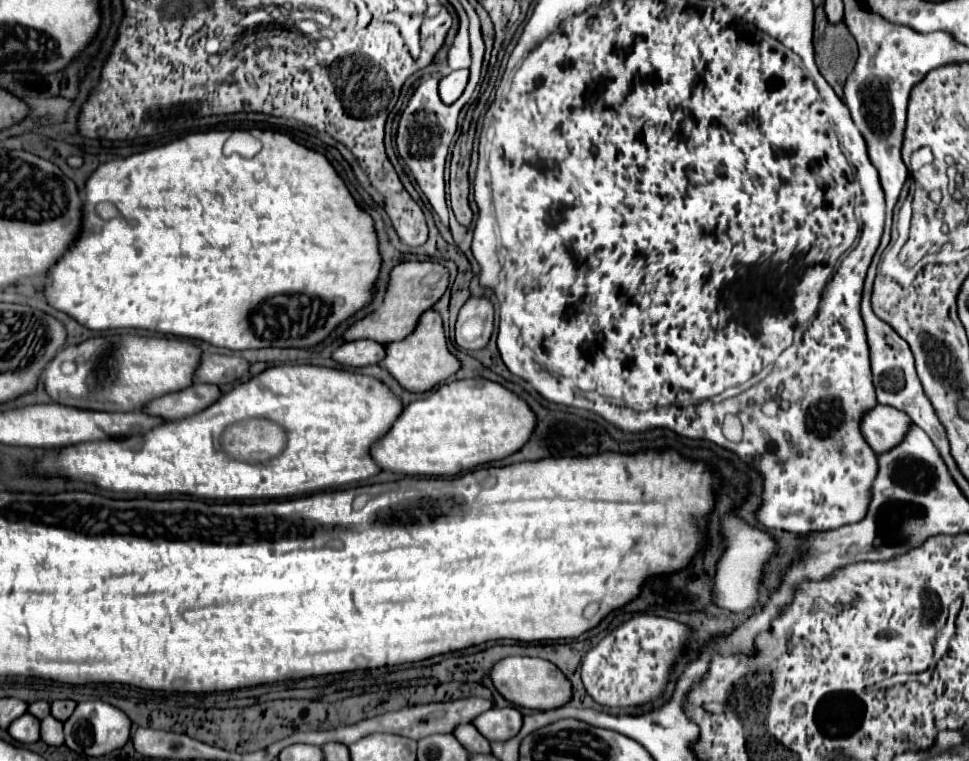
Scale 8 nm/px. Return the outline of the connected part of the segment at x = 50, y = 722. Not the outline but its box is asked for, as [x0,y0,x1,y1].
[41,715,63,745]

